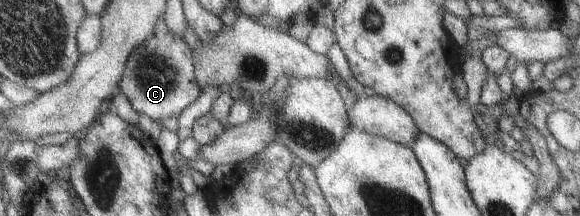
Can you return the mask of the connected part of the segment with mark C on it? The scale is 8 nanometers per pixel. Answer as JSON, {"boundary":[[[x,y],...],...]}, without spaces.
{"boundary":[[[161,18],[159,22],[155,22],[151,36],[147,36],[147,40],[143,40],[143,43],[137,45],[129,54],[116,92],[127,98],[137,114],[143,114],[151,120],[178,116],[199,96],[191,49],[179,36],[167,30]]]}

